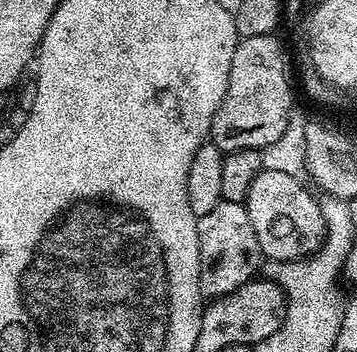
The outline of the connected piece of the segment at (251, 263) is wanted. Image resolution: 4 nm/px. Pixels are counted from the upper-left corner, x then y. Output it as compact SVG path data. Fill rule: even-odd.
M221 202L198 220L198 243L200 244L200 288L203 299L223 298L236 292L245 282L259 273L258 265L264 262L262 249L252 229L252 220L241 202Z

